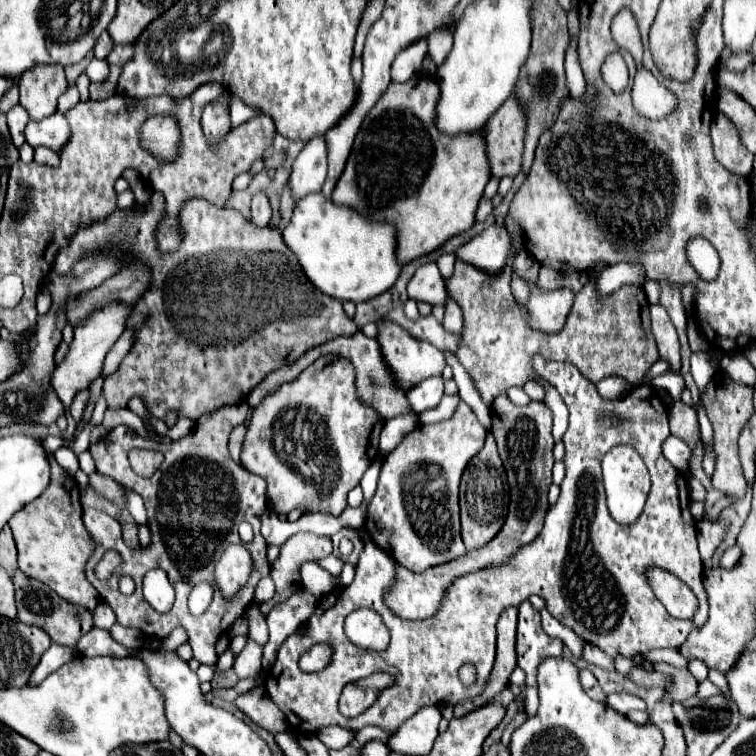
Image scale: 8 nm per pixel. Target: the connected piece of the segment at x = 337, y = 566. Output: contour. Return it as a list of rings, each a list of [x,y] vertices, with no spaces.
[[[329,555],[329,557],[325,557],[325,559],[317,561],[317,563],[319,563],[319,567],[323,567],[325,571],[329,571],[331,575],[339,575],[341,569],[343,569],[343,561],[341,561],[339,557],[333,557],[333,555]]]

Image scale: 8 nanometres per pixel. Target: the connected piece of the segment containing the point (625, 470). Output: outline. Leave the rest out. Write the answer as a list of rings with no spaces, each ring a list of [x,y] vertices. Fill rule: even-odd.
[[[615,445],[611,447],[603,459],[601,459],[601,469],[603,469],[603,485],[605,485],[605,495],[607,495],[607,507],[609,515],[615,523],[619,525],[633,525],[647,501],[649,495],[649,471],[639,457],[639,453],[629,447],[629,445]]]

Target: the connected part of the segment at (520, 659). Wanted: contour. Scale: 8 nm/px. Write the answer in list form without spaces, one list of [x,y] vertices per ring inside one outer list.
[[[529,601],[519,607],[519,627],[517,627],[517,665],[525,671],[525,713],[533,717],[539,706],[537,691],[537,667],[545,657],[558,657],[563,652],[563,643],[545,635],[541,627],[539,611],[533,609]]]

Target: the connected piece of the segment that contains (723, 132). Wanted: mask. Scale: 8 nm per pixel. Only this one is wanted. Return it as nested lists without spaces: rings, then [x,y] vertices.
[[[717,113],[713,119],[711,137],[713,137],[713,147],[715,147],[715,157],[719,159],[721,165],[725,165],[729,171],[737,175],[751,173],[755,155],[747,151],[747,147],[739,139],[735,125],[723,113]]]

